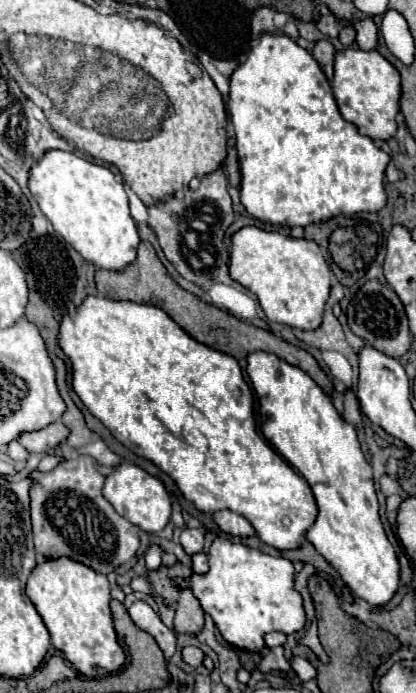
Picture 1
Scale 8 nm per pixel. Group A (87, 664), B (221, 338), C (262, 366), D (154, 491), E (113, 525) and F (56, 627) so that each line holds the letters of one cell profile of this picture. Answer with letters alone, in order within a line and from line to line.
A F
B
C
D
E

